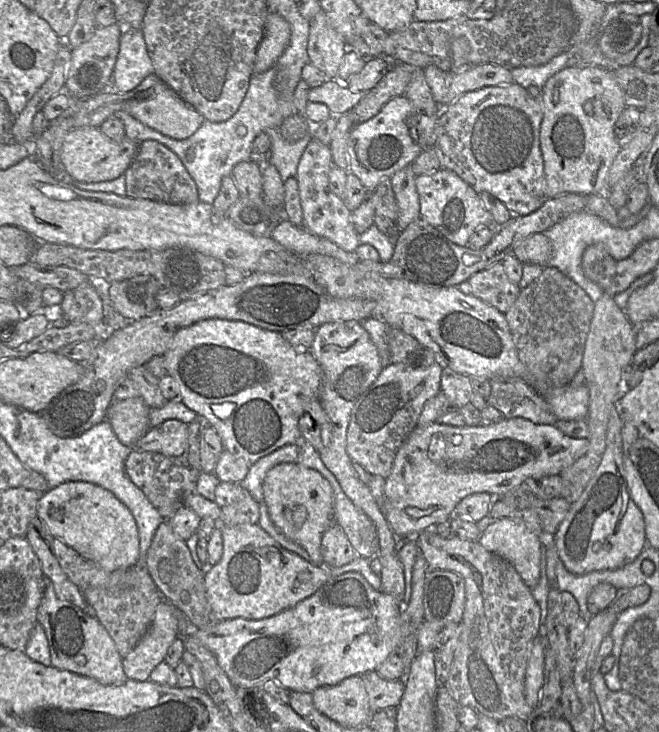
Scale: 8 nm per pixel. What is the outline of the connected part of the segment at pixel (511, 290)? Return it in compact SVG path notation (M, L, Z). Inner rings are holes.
M502 262L473 274L468 282L473 296L504 314L515 303L521 291L518 284L509 280Z

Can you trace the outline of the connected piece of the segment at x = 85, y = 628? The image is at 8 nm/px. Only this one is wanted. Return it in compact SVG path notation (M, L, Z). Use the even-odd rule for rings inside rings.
M47 577L44 578L44 593L38 607L37 621L47 636L53 667L91 677L104 685L118 685L127 680L123 658L107 630L95 616L69 601L59 599Z

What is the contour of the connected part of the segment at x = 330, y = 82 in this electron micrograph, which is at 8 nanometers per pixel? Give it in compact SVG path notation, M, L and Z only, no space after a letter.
M337 78L327 79L321 86L309 89L308 101L325 104L335 116L349 113L365 92L353 92L344 82Z

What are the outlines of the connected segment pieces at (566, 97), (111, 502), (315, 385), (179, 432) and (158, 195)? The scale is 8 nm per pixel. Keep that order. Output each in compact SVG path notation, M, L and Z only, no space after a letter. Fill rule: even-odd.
M567 66L550 77L541 89L543 119L540 148L544 161L545 194L548 198L563 194L598 195L608 198L610 167L622 146L615 135L615 124L626 108L623 89L611 69L601 66Z
M71 481L49 488L37 503L37 517L54 538L105 571L132 567L140 561L140 540L132 513L112 492L96 484Z
M207 319L181 328L175 333L163 357L168 375L174 378L179 387L179 398L182 403L193 410L199 417L203 417L213 427L222 441L224 450L227 450L237 458L245 460L249 467L258 459L278 448L288 444L295 444L298 438L302 436L299 427L300 417L304 414L306 406L311 401L319 400L323 373L320 364L311 351L295 348L283 338L280 332L262 329L243 321Z
M176 419L167 420L150 428L133 450L178 457L188 449L188 424Z
M146 140L139 143L136 156L124 175L127 197L176 205L199 201L197 185L179 157L157 141Z

